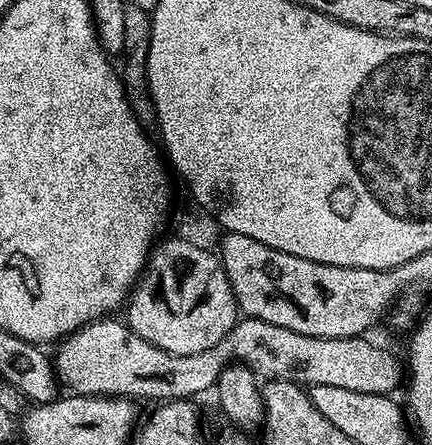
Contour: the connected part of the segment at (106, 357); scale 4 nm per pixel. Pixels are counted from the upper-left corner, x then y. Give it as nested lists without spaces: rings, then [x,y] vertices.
[[[107,317],[102,319],[94,319],[92,323],[85,324],[81,329],[77,329],[66,339],[62,340],[54,348],[53,362],[55,365],[55,373],[59,377],[59,382],[68,392],[77,395],[109,395],[112,397],[122,397],[132,401],[140,401],[139,399],[155,399],[154,401],[170,401],[173,399],[190,399],[194,400],[195,395],[199,395],[202,391],[210,392],[214,388],[215,382],[219,380],[221,372],[229,366],[232,361],[244,363],[250,371],[254,371],[260,380],[270,381],[272,379],[290,379],[300,385],[306,385],[308,388],[317,385],[333,385],[333,389],[353,389],[353,393],[373,393],[374,395],[391,395],[395,390],[400,390],[401,384],[405,379],[405,367],[402,362],[399,363],[386,351],[383,347],[374,347],[370,343],[370,338],[356,337],[353,339],[326,339],[325,337],[309,337],[305,333],[293,333],[293,329],[281,329],[281,325],[269,325],[269,321],[261,321],[260,319],[240,318],[235,328],[227,334],[221,341],[217,341],[217,345],[213,345],[213,349],[205,349],[205,353],[193,353],[192,355],[174,355],[165,349],[157,349],[157,345],[153,345],[149,341],[145,341],[145,337],[137,337],[137,333],[133,333],[126,322],[115,320],[115,317]]]

